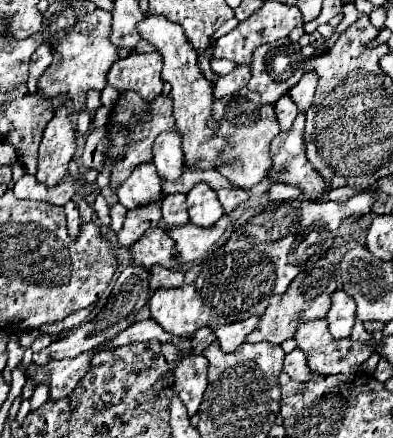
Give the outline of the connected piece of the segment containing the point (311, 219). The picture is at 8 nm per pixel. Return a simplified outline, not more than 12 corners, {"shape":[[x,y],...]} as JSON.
{"shape":[[263,179],[225,245],[157,289],[177,337],[263,315],[377,193],[269,201]]}

